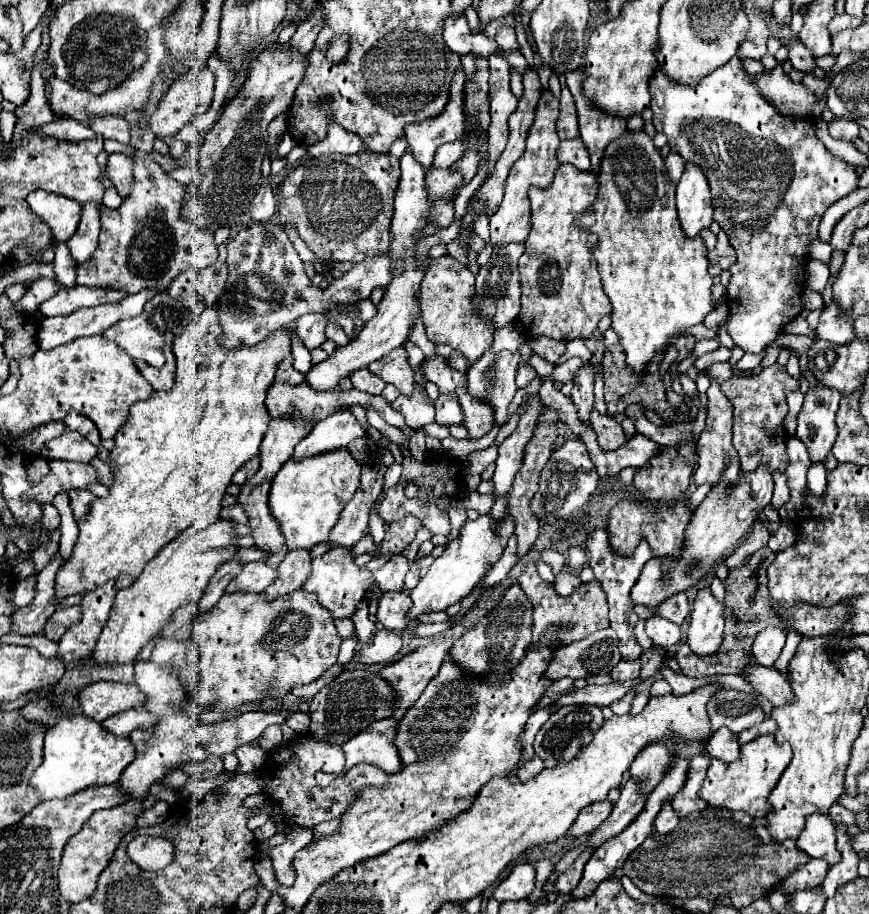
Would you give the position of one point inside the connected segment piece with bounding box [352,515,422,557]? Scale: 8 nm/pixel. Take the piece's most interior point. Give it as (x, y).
(400, 534)

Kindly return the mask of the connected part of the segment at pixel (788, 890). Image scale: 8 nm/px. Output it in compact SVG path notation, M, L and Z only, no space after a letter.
M810 859L804 865L798 865L790 875L786 875L780 881L780 889L786 895L792 895L800 889L822 889L822 881L826 879L828 873L828 863L820 859Z

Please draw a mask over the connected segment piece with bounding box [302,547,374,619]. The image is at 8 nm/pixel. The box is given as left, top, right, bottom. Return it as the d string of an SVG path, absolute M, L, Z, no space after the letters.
M336 547L336 549L330 549L328 553L312 559L312 571L306 577L302 589L308 593L314 593L318 603L322 607L328 607L328 611L336 619L336 617L352 617L356 605L364 599L372 581L374 579L368 569L358 569L354 565L354 557L350 555L350 549Z

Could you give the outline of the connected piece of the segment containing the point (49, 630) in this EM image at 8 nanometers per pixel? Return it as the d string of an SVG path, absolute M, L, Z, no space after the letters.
M74 605L74 607L62 607L62 609L56 609L50 619L46 621L46 627L44 627L44 635L50 639L50 641L60 641L60 635L64 635L64 631L76 623L76 619L80 619L80 607Z

